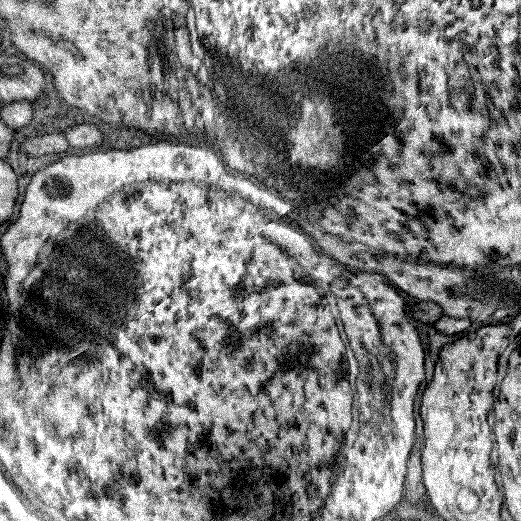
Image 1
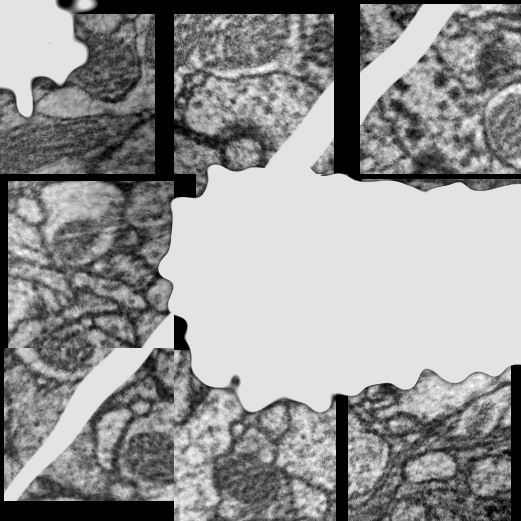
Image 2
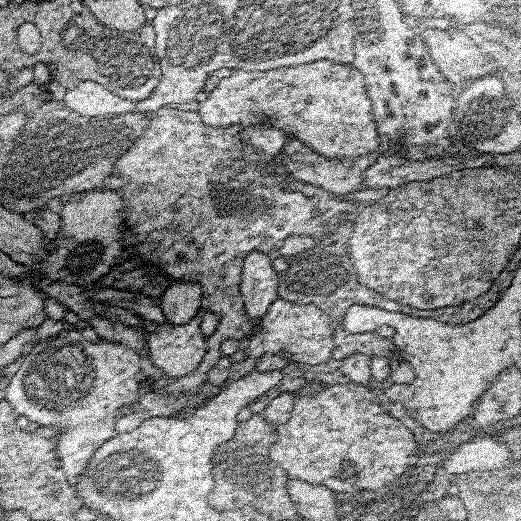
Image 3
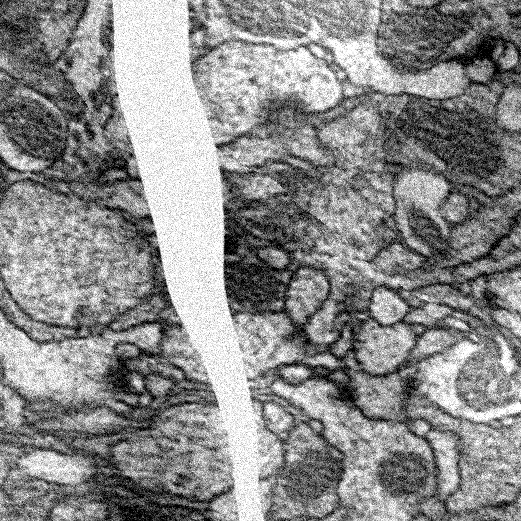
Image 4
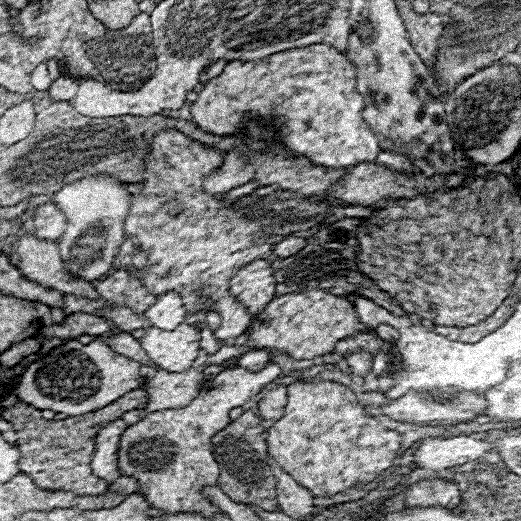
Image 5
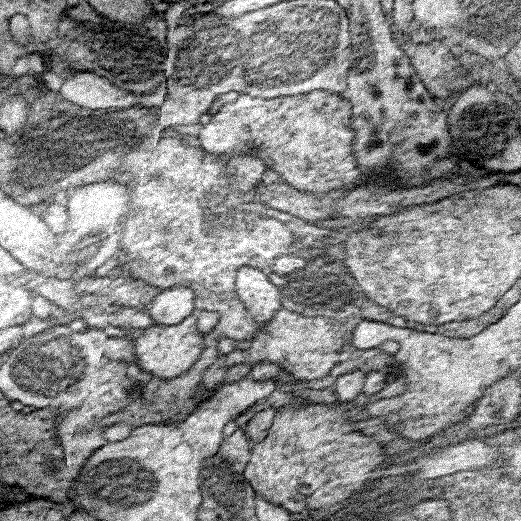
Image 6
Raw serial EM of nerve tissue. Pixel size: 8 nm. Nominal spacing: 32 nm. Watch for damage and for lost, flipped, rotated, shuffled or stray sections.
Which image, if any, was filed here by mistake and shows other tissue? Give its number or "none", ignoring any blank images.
1

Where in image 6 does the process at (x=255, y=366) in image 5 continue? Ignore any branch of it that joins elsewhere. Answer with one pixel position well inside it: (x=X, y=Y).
(x=261, y=372)

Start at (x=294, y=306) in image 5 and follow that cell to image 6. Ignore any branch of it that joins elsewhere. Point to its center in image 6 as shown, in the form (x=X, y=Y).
(x=309, y=346)

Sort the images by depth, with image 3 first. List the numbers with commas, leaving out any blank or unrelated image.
3, 6, 2, 4, 5

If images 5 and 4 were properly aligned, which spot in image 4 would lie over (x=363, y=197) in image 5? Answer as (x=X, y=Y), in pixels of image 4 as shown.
(x=140, y=211)

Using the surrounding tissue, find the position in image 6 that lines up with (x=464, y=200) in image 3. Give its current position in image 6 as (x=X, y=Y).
(x=479, y=219)

